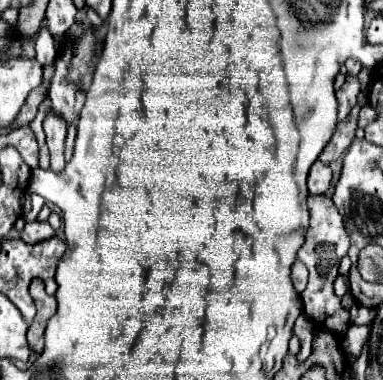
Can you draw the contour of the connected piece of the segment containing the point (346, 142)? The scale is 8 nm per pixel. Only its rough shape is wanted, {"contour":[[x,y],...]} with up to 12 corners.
{"contour":[[355,107],[319,155],[329,165],[339,159],[355,139],[357,113]]}

